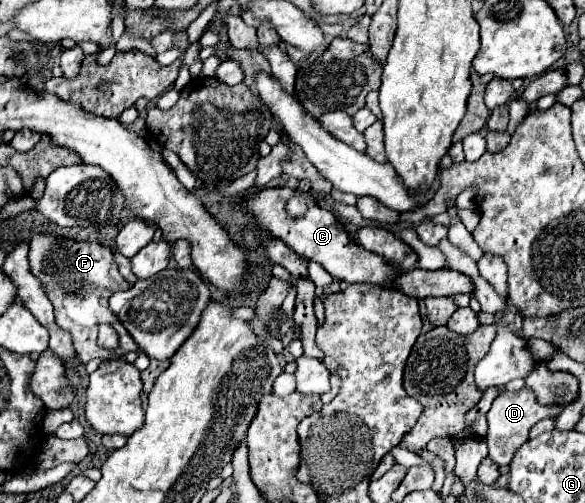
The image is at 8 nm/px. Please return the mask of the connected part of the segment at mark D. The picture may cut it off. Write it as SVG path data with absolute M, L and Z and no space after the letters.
M521 389L519 393L511 393L511 391L505 391L501 393L495 401L493 401L493 407L489 409L487 413L487 419L489 419L489 431L487 431L487 445L489 445L489 457L497 463L497 465L509 465L515 451L529 439L529 429L545 419L545 417L557 417L561 413L561 405L551 405L551 407L543 407L537 403L535 399L535 393L531 389Z

